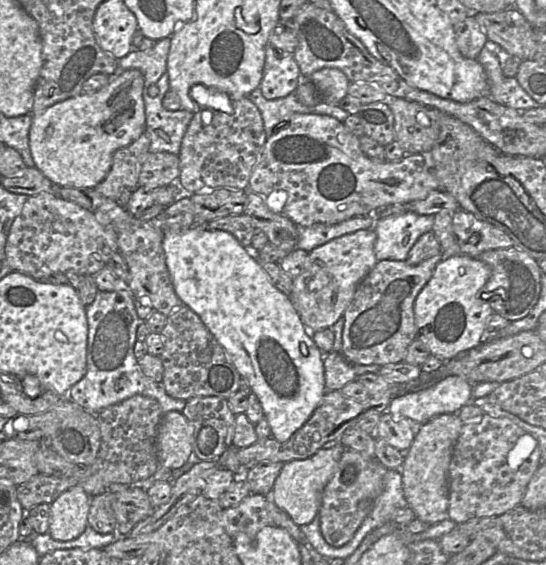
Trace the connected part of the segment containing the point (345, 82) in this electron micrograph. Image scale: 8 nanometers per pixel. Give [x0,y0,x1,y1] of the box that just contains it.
[308,68,350,105]

